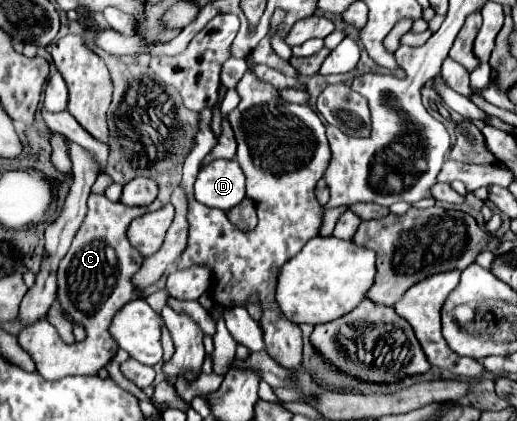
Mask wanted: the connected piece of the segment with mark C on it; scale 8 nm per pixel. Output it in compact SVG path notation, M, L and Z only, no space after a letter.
M92 193L88 197L88 213L72 239L70 251L62 257L56 271L56 303L60 303L62 311L68 313L76 323L84 325L86 339L68 345L47 320L36 322L18 335L20 345L32 355L36 371L44 379L56 381L68 375L96 375L116 355L118 345L108 333L110 321L120 311L120 307L132 299L142 297L142 291L132 283L134 273L140 269L140 257L124 257L124 235L136 217L160 207L162 203L158 199L148 207L128 207L124 203L112 203L106 199L106 195Z

